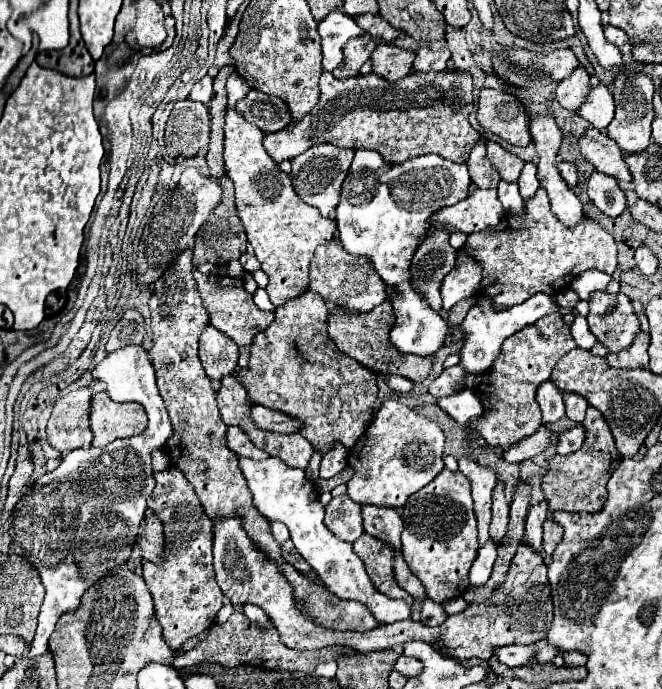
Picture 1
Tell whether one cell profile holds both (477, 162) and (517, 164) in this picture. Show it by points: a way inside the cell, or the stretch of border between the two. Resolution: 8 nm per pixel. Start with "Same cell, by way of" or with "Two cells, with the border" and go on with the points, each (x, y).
Two cells, with the border (486, 141), (486, 151), (488, 159), (491, 161), (491, 164), (498, 170), (501, 180)

